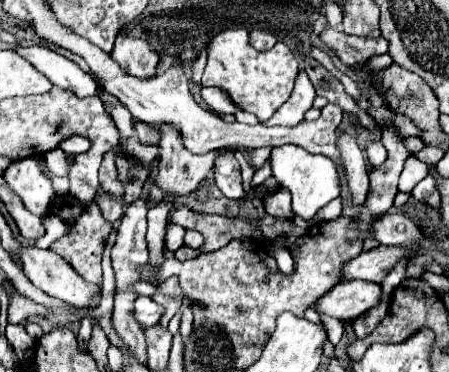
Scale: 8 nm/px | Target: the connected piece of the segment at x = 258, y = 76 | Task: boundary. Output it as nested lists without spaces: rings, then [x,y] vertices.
[[[234,27],[218,33],[208,43],[208,63],[204,67],[201,84],[224,89],[236,107],[250,111],[264,121],[270,119],[272,113],[290,97],[298,63],[294,53],[282,41],[278,41],[270,51],[256,51],[244,37],[250,37],[250,33],[244,27]]]

